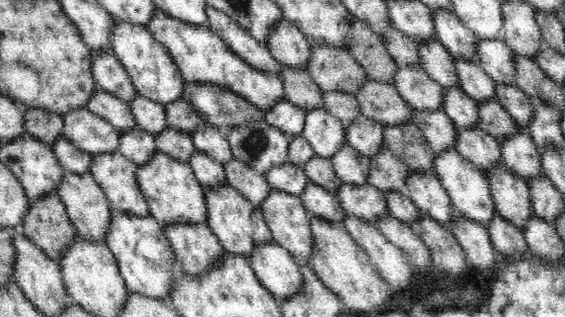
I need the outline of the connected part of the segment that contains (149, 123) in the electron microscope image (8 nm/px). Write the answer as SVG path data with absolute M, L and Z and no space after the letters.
M137 94L128 104L137 124L154 137L155 134L161 134L167 128L165 105L160 102L153 102L140 94Z

